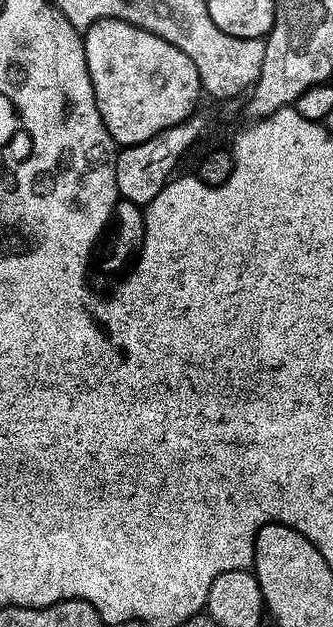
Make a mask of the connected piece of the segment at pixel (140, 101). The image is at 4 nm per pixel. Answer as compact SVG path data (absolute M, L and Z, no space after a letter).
M100 18L83 31L82 37L98 112L117 147L142 144L142 140L150 140L150 136L158 136L158 132L182 124L197 113L196 101L202 98L198 68L194 68L190 56L178 52L174 44L166 44L166 40L117 18Z

